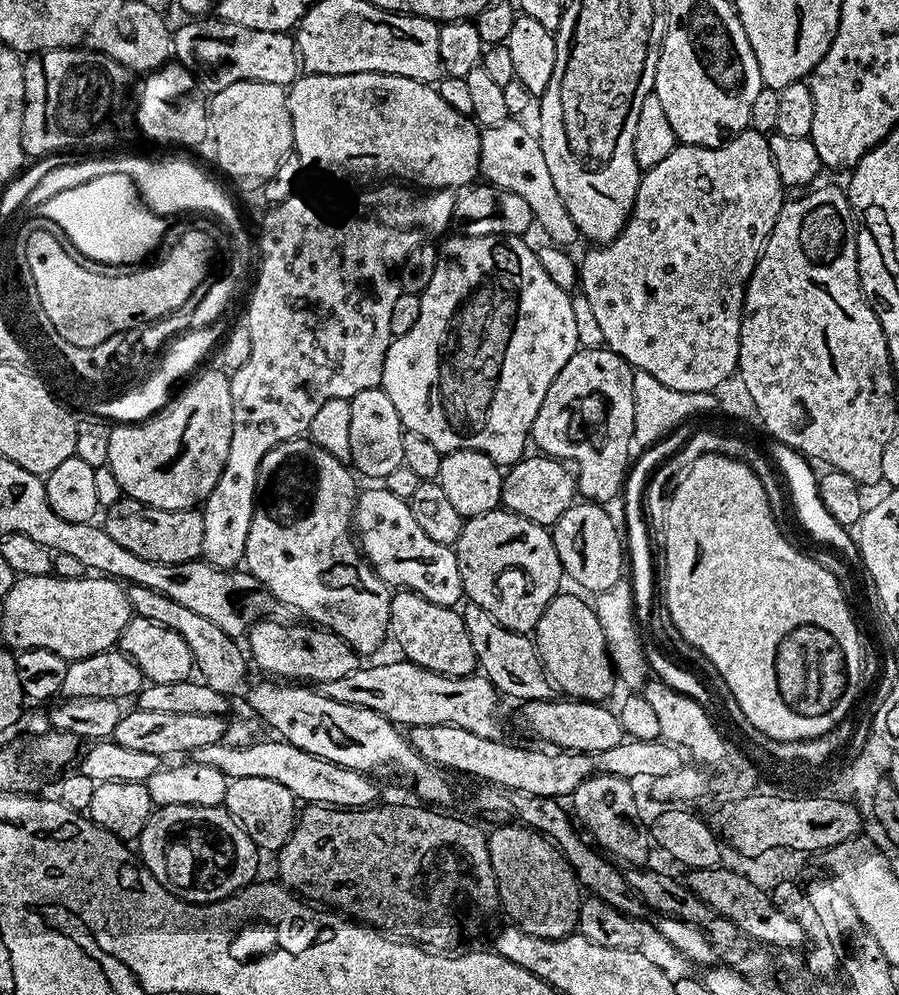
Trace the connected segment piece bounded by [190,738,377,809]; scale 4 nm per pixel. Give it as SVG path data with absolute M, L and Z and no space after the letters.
M260 738L255 744L242 746L241 749L228 748L222 743L202 746L202 750L194 750L190 756L195 763L213 767L229 780L270 778L270 782L286 786L286 790L290 790L290 794L305 805L327 804L329 808L353 809L371 808L377 803L371 775L343 768L314 754L306 754L306 750L298 750L298 746L287 744L279 738L271 739Z

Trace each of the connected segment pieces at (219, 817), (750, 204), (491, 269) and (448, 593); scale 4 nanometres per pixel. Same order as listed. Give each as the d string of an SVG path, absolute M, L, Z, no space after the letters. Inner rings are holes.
M166 806L165 808L157 807L153 811L152 817L146 822L138 841L138 856L142 861L143 867L148 869L148 873L155 878L167 892L174 894L179 900L184 900L187 904L213 904L219 900L224 900L227 896L233 896L235 892L240 892L247 888L249 884L257 879L256 867L262 859L256 843L242 831L240 825L236 823L235 818L228 813L222 806L219 808L203 808L202 806Z
M740 132L719 148L680 144L673 152L666 154L666 158L658 162L658 166L647 169L640 177L636 201L624 229L608 244L589 247L589 252L578 260L579 291L586 298L586 302L590 302L598 326L602 330L602 338L609 350L617 352L635 371L658 378L658 382L662 382L662 386L670 386L670 390L714 392L715 387L724 378L737 371L740 363L740 318L744 314L744 287L752 277L760 252L770 238L774 222L785 203L786 189L778 178L778 170L774 170L774 158L770 154L768 136L762 132Z
M457 236L439 249L436 258L434 278L430 278L430 286L420 293L420 309L418 322L406 330L406 334L395 337L388 346L382 370L382 387L390 394L390 402L394 402L394 410L398 410L398 418L405 429L414 434L422 434L433 446L443 454L458 450L474 450L486 454L494 463L501 466L511 466L519 462L525 455L530 444L530 433L534 426L534 418L538 418L538 410L542 410L542 398L546 398L546 390L558 378L562 366L570 362L570 358L580 348L578 330L574 327L574 306L572 296L562 286L554 283L554 278L542 270L542 262L536 257L536 248L527 244L527 239L519 236Z
M368 486L356 497L356 510L354 513L354 536L358 547L383 584L392 590L407 590L416 592L422 598L434 602L438 606L456 608L464 596L462 574L458 570L455 551L442 542L430 542L430 538L418 527L414 514L410 514L408 501L390 494L383 486Z

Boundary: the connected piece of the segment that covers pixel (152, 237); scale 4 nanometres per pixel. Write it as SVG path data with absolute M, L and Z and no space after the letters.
M122 172L102 174L84 185L62 190L39 205L38 212L57 224L55 227L63 233L67 243L85 261L100 266L136 266L147 261L147 256L156 247L161 247L166 231L165 217L156 215L147 207L141 200L135 182Z

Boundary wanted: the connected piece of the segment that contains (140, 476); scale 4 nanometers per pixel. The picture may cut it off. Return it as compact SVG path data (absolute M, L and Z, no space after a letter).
M216 368L197 371L156 415L113 427L106 467L118 478L127 499L158 510L181 512L203 505L214 490L226 466L226 454L230 454L232 429L230 376Z

